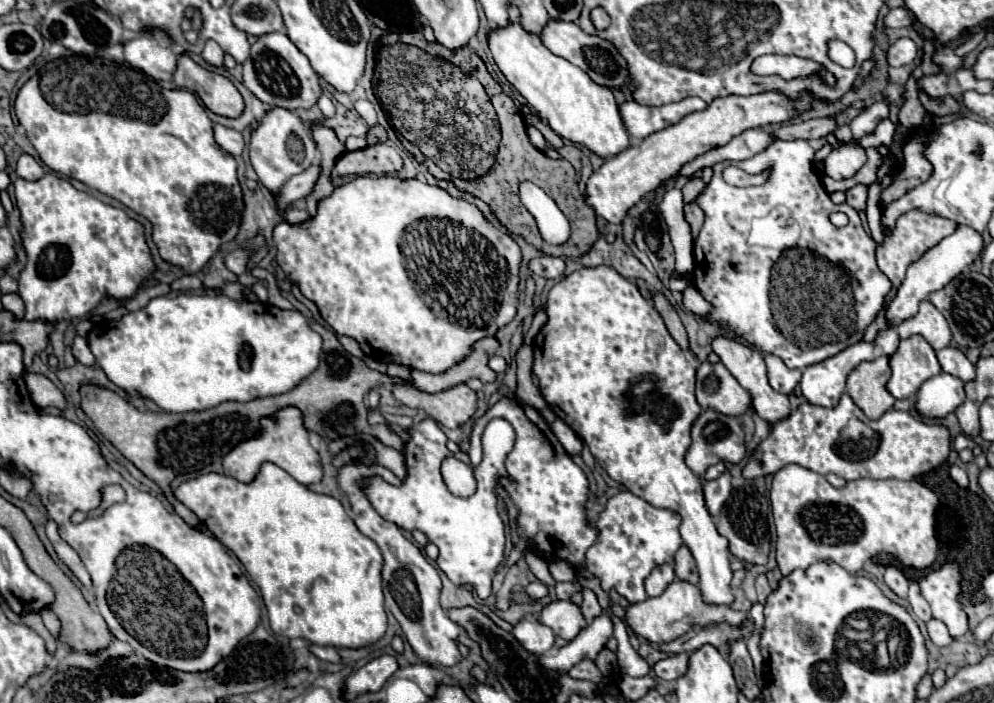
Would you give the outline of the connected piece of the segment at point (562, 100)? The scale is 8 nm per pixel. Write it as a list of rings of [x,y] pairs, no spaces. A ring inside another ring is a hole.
[[[510,11],[510,15],[514,15],[514,23],[510,27],[494,29],[488,35],[492,57],[508,83],[562,139],[584,145],[602,159],[626,151],[632,143],[612,91],[598,87],[580,67],[574,67],[570,61],[550,53],[538,35],[522,31],[522,27],[518,27],[518,11]]]

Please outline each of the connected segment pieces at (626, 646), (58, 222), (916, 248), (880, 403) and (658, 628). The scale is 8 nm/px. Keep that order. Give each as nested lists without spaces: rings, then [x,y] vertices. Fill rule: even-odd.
[[[610,613],[610,617],[614,619],[614,637],[618,641],[618,665],[622,669],[622,673],[630,675],[630,677],[644,677],[646,673],[650,673],[650,665],[646,663],[646,659],[642,659],[630,645],[628,641],[628,633],[624,627],[624,621],[620,621],[616,615]]]
[[[46,173],[46,177],[42,177],[40,181],[16,179],[14,187],[22,221],[22,245],[26,251],[26,267],[18,277],[26,315],[35,315],[35,319],[53,323],[84,317],[104,297],[132,297],[138,291],[142,279],[150,277],[150,273],[154,271],[142,225],[130,219],[122,209],[110,207],[96,197],[74,189],[66,179],[60,179],[54,173]]]
[[[916,209],[904,213],[896,221],[894,229],[882,227],[884,241],[880,245],[876,245],[876,263],[878,263],[880,271],[892,281],[894,287],[900,287],[900,283],[904,281],[908,265],[912,265],[914,261],[918,261],[928,249],[932,249],[934,245],[938,245],[944,237],[952,235],[956,231],[956,227],[958,227],[956,221],[932,215],[932,213],[924,213],[924,211],[916,211]]]
[[[882,355],[874,361],[860,363],[848,377],[846,391],[854,399],[854,403],[866,413],[870,419],[880,419],[894,405],[894,397],[886,389],[890,379],[888,355]]]
[[[674,579],[662,595],[648,597],[646,601],[634,603],[626,609],[626,623],[630,625],[630,629],[636,635],[648,639],[654,645],[674,641],[678,637],[682,637],[684,633],[688,633],[694,625],[706,627],[710,623],[730,623],[734,627],[740,627],[746,619],[748,619],[746,611],[734,611],[730,607],[710,607],[710,605],[706,605],[702,601],[702,593],[696,585],[682,583],[680,579]]]

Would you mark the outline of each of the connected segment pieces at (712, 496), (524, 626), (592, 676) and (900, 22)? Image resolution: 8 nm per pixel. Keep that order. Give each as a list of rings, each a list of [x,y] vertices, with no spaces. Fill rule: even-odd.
[[[724,473],[722,477],[718,477],[718,479],[714,479],[714,481],[708,481],[708,483],[704,485],[706,509],[710,511],[710,515],[712,515],[714,519],[718,517],[724,501],[726,501],[728,495],[730,495],[730,489],[732,489],[730,479],[732,479],[732,477],[730,477],[728,473]]]
[[[528,617],[528,619],[520,621],[514,627],[512,635],[532,655],[542,655],[554,645],[554,633],[550,631],[550,627],[544,627],[534,617]]]
[[[582,659],[580,663],[576,663],[570,671],[568,671],[570,677],[574,679],[588,679],[592,683],[600,683],[602,681],[602,673],[598,671],[598,667],[590,661],[590,659]]]
[[[898,7],[898,9],[890,9],[890,13],[886,15],[886,27],[908,27],[916,21],[916,17],[912,15],[912,11],[908,11],[906,7]]]

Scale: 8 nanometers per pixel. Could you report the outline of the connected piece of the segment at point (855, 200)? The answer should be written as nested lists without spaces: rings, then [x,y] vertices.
[[[856,185],[852,189],[846,191],[846,203],[850,203],[856,211],[866,207],[866,197],[868,197],[868,189],[866,185]]]

